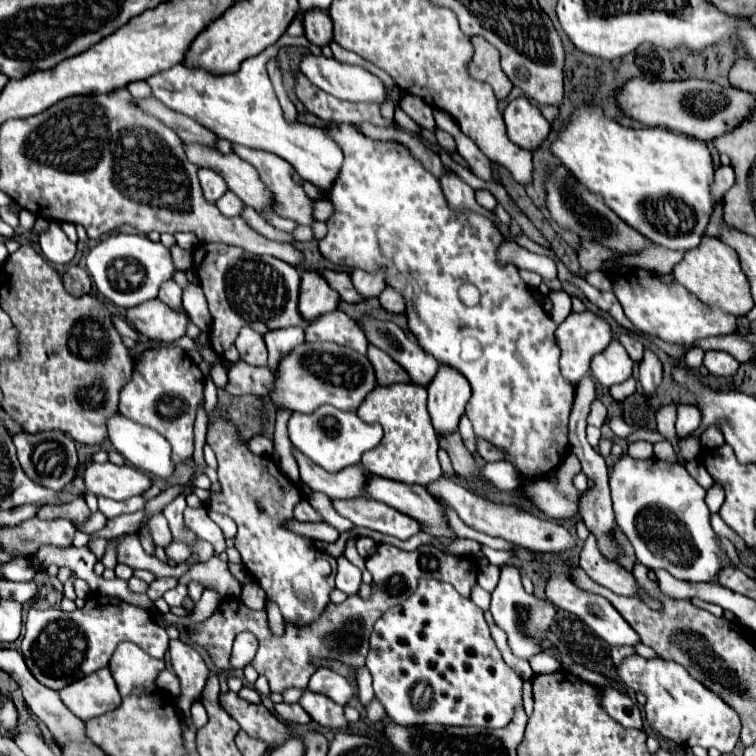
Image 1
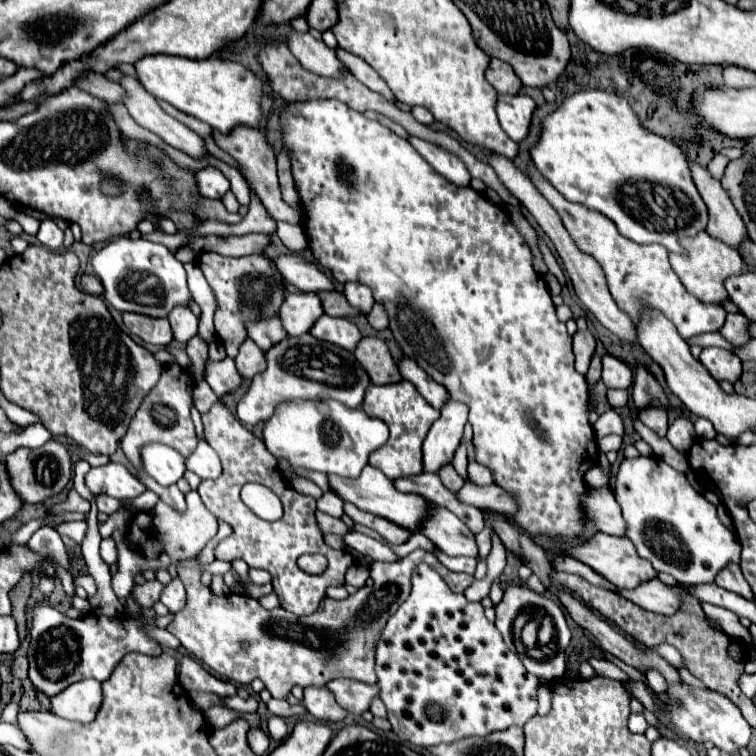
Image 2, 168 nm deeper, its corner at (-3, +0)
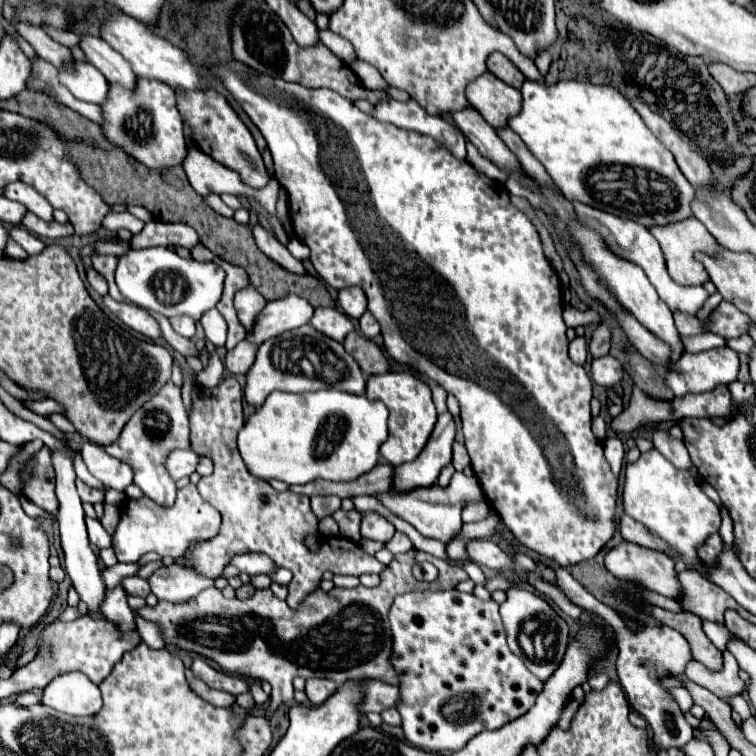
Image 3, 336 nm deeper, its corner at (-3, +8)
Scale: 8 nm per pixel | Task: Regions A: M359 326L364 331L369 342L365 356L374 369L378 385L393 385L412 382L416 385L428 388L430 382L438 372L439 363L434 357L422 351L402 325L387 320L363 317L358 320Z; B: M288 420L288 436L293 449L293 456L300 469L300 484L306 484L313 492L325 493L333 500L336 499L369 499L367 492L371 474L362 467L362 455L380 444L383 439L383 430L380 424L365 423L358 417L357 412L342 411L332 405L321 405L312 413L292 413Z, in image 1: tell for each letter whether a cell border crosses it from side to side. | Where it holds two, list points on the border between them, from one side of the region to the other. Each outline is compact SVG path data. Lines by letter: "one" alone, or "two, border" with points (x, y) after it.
A: two, border (369, 344), (377, 346), (386, 352), (408, 375), (410, 381)
B: two, border (294, 448), (330, 472), (335, 472), (346, 466), (359, 464)

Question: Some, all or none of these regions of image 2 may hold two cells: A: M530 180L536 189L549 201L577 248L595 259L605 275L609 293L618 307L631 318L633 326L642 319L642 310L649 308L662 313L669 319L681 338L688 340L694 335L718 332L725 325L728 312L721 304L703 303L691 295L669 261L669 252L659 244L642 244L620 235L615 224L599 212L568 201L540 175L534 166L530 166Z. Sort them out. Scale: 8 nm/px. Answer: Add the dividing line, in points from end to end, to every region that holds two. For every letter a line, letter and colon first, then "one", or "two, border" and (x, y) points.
A: one

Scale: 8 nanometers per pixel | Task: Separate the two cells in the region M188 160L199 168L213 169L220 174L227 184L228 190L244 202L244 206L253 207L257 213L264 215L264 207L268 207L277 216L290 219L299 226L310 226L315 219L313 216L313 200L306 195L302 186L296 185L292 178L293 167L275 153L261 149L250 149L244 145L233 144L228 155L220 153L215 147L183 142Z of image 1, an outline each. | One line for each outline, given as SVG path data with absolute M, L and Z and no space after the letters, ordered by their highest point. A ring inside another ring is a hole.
M183 142L188 160L199 168L213 169L220 174L227 184L228 190L237 195L244 202L244 206L253 207L257 213L264 215L264 207L269 210L272 204L271 191L264 186L259 172L235 153L224 155L215 147Z
M233 144L232 151L235 155L240 156L247 163L250 163L259 172L260 179L263 180L264 186L271 191L273 213L283 219L290 219L298 223L299 226L310 226L315 219L313 216L313 200L306 195L302 186L296 185L292 178L293 167L289 165L282 157L275 153L263 151L261 149L250 149L244 145Z

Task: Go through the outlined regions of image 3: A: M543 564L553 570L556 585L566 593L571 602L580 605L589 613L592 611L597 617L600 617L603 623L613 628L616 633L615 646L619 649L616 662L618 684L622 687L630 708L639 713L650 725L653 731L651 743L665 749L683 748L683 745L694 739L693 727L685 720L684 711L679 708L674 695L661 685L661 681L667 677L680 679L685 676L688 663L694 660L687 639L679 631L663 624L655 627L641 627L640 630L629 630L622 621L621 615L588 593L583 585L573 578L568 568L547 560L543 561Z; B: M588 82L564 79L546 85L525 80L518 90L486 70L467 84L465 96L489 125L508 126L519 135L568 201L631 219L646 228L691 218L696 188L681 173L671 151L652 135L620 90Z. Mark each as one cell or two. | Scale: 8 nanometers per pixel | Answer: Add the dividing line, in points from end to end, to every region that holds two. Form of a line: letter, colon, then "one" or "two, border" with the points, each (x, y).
A: one
B: two, border (520, 90), (519, 109), (506, 120), (508, 125)

